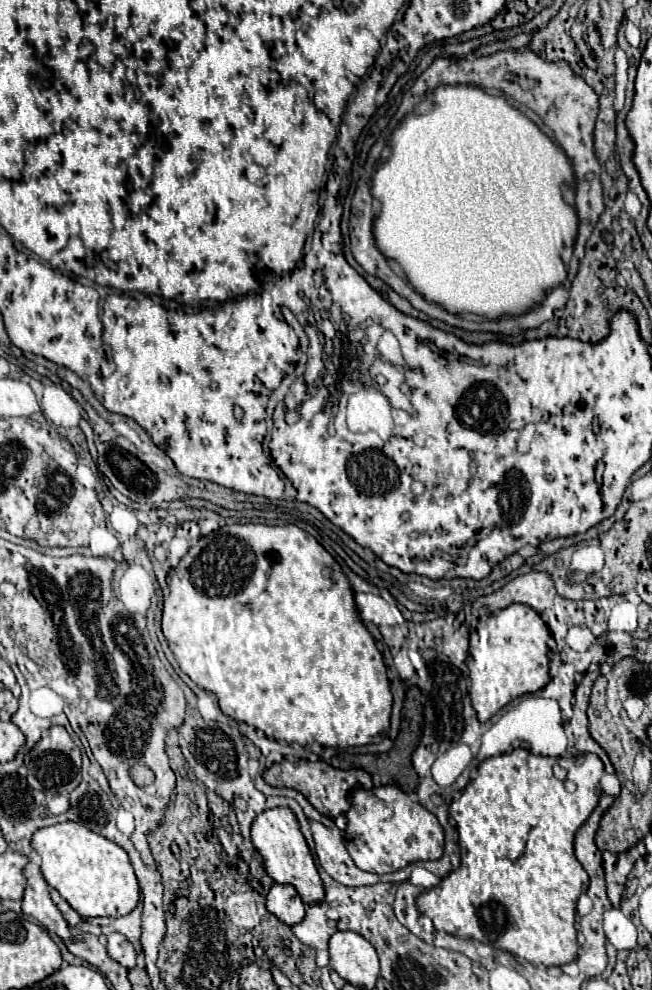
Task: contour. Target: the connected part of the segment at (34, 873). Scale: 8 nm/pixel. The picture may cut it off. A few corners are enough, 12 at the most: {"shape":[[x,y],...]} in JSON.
{"shape":[[39,858],[25,866],[23,914],[65,944],[71,926],[49,896]]}

